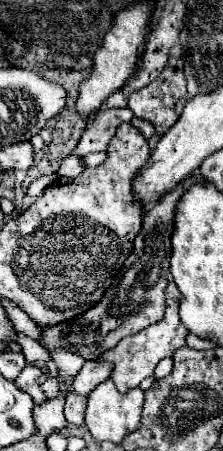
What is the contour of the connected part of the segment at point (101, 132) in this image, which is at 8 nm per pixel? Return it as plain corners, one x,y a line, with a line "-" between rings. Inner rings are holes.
118,108
118,110
102,110
96,114
92,122
88,122
78,146
74,148
72,154
76,156
86,156
88,152
102,152
106,150
108,142
112,139
112,134
116,132
114,124
120,122
130,122
132,120
132,110
130,108

